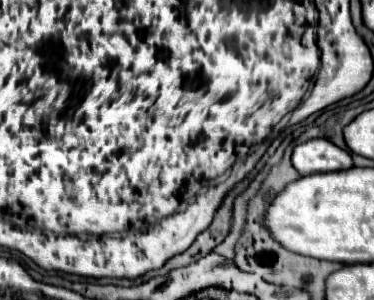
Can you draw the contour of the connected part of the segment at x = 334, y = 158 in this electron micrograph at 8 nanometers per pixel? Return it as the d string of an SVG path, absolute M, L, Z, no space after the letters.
M313 138L295 146L291 164L295 164L295 170L301 176L315 172L337 172L353 166L351 154L325 138Z

